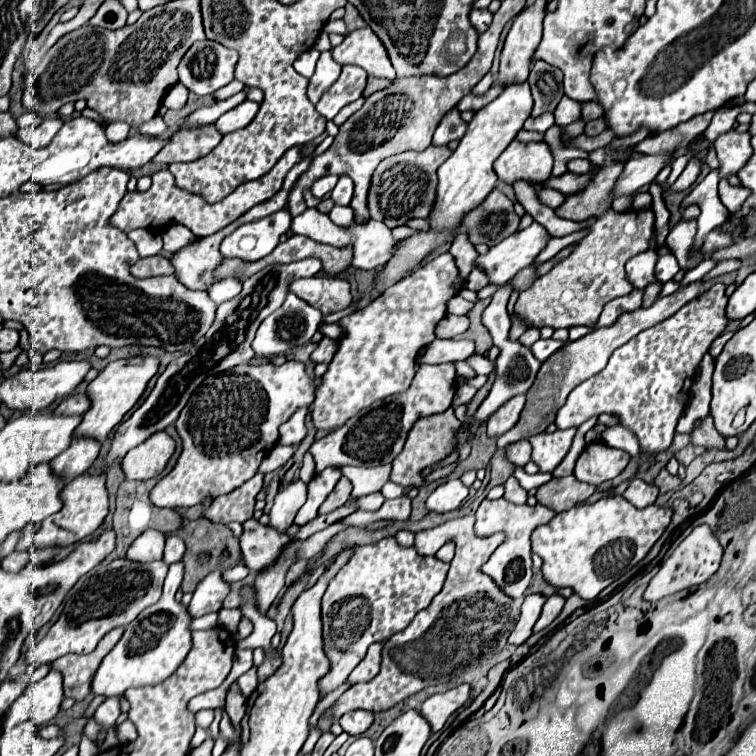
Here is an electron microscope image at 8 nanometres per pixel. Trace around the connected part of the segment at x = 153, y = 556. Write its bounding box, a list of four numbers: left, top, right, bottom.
[126,531,164,563]

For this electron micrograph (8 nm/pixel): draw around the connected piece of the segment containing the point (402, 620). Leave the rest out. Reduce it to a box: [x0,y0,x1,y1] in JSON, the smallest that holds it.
[320,537,448,695]

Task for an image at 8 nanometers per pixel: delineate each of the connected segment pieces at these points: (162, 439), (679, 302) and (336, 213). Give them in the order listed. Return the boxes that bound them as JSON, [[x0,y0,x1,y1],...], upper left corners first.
[[122,431,176,481],[498,281,702,449],[330,205,354,225]]

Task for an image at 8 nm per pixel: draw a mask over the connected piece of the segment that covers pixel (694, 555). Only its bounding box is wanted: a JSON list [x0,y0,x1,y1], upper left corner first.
[644,525,722,601]

